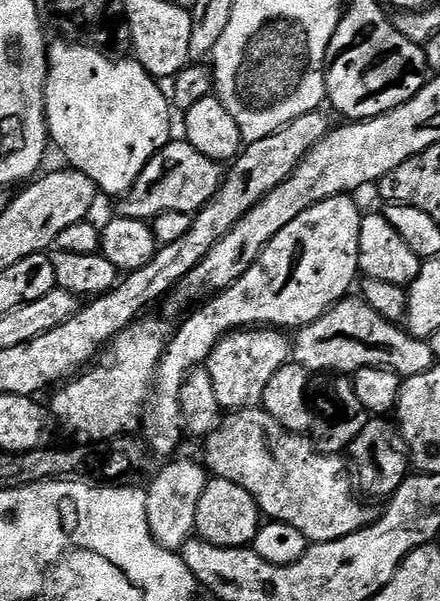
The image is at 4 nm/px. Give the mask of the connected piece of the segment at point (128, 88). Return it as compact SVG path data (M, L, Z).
M64 44L68 46L53 45L50 50L48 89L46 91L46 109L49 115L49 133L54 137L54 142L61 146L68 153L67 165L74 170L81 170L86 176L90 176L90 180L94 180L97 189L108 194L120 194L119 196L127 196L136 186L140 174L143 173L147 165L160 150L168 145L172 134L172 114L173 107L170 105L170 98L160 91L161 83L152 75L146 72L146 68L141 62L120 58L115 62L112 58L107 58L103 49L86 46L83 44Z

